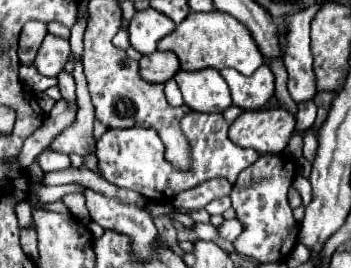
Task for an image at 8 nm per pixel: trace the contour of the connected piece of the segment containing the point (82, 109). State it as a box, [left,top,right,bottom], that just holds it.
[50,54,94,154]

